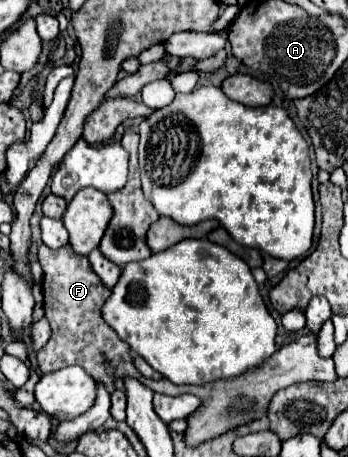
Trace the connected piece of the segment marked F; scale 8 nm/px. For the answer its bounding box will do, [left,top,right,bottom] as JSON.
[37,246,143,384]

